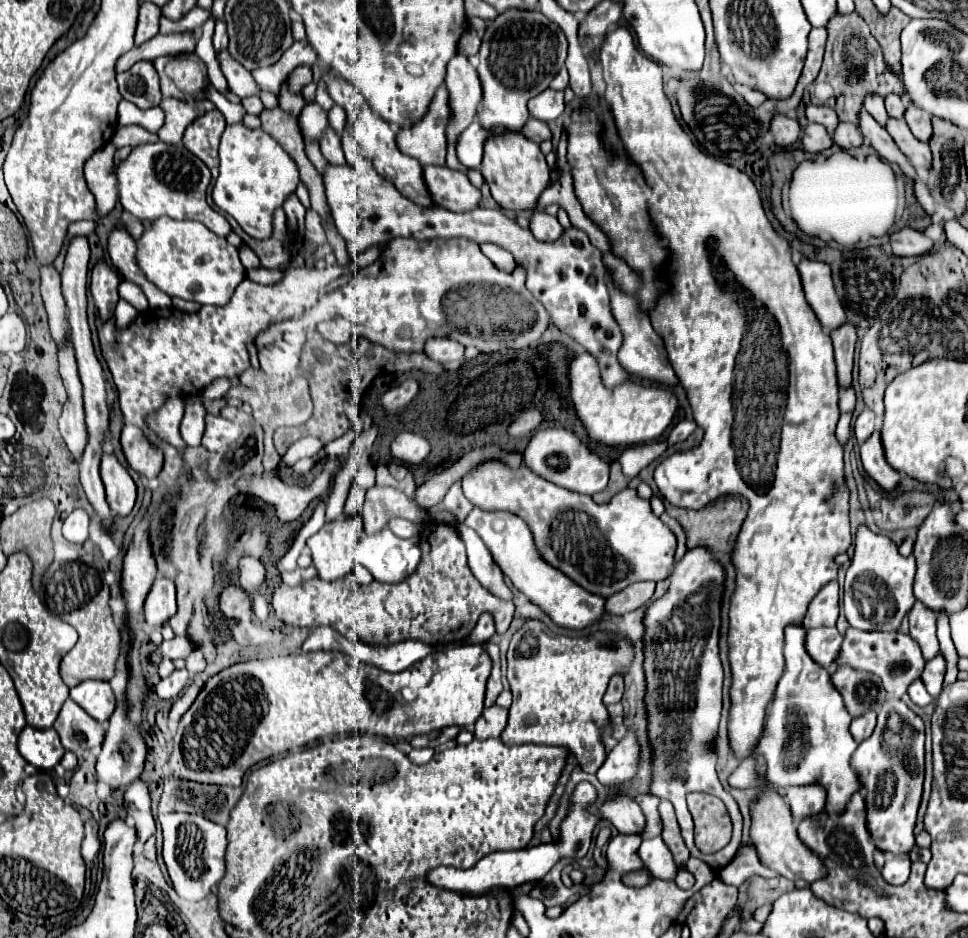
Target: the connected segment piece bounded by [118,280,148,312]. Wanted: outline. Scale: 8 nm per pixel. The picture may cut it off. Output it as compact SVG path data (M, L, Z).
M124 280L124 282L120 284L118 292L120 292L120 296L122 296L124 300L128 300L128 302L130 302L132 306L136 306L140 312L148 308L148 300L146 300L146 296L144 296L144 292L142 292L142 288L140 288L138 284L132 284L132 282Z

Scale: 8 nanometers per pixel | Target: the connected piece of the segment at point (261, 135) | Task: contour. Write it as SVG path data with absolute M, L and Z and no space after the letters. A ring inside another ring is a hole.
M244 122L226 126L220 140L220 176L214 184L212 198L220 210L234 216L246 234L256 240L272 236L274 210L296 190L298 182L300 172L296 162L276 144L276 140L272 140L272 136L268 136L268 132L262 128L246 128Z

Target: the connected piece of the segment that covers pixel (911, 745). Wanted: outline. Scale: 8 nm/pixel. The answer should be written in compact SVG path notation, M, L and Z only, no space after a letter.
M902 700L884 702L876 730L866 738L852 756L852 768L864 784L868 830L878 850L896 856L914 848L914 824L924 782L924 722Z

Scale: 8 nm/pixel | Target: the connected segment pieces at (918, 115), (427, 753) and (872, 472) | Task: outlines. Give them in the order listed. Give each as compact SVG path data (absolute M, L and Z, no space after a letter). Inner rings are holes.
M910 106L904 114L904 120L908 122L912 134L922 140L922 142L928 142L932 138L932 120L930 120L930 114L926 114L924 110L916 108L916 106Z
M420 748L420 750L412 750L412 752L408 754L408 758L410 758L410 762L414 762L414 764L426 764L426 762L430 762L432 754L434 754L432 748Z
M878 430L860 446L860 458L862 458L866 474L884 492L890 494L900 486L900 474L896 470L892 470L884 460L884 450L882 450L882 442L880 442L880 432Z

